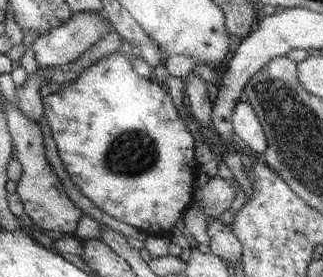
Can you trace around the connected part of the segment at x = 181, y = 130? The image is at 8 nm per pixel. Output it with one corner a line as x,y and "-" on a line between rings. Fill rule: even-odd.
123,51
114,52
111,56
99,59
88,69
85,69
81,76
71,83
66,83
64,89
47,95
43,98
45,117
51,129
52,137
55,140
59,157
63,160
65,170
69,174
71,181
81,191
81,193
93,201
95,206
101,211
111,215
123,223
128,223
137,227
144,235
152,237
162,237
169,235
169,229
175,225
175,221
182,217
181,213
187,209
187,205
193,199
193,177
197,173
197,161
195,161
195,138
189,132
187,125
179,119
177,109
173,105
173,99
167,95
163,89
161,81
141,78
132,68
131,59

